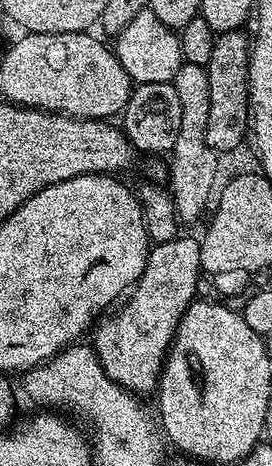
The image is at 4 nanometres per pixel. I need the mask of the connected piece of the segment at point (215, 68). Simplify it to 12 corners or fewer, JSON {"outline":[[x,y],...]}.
{"outline":[[218,34],[208,72],[208,144],[247,141],[252,42]]}

